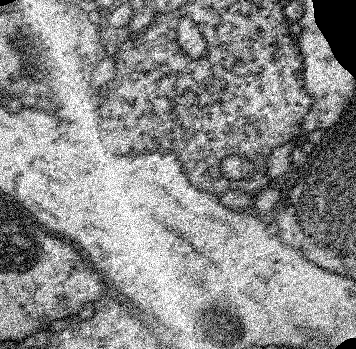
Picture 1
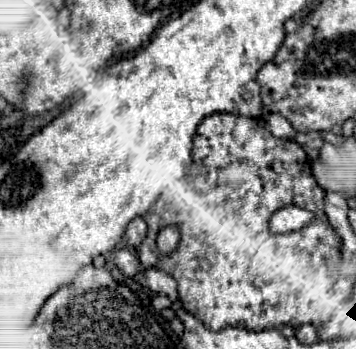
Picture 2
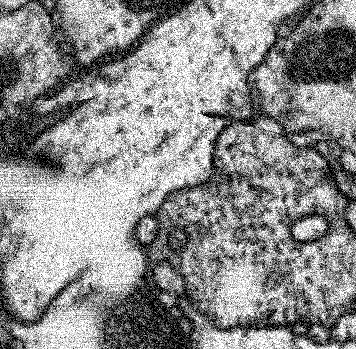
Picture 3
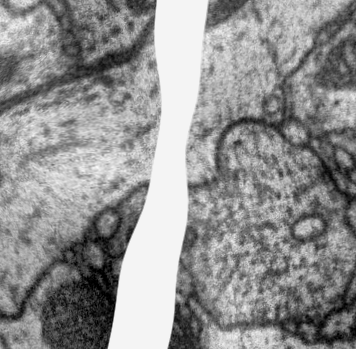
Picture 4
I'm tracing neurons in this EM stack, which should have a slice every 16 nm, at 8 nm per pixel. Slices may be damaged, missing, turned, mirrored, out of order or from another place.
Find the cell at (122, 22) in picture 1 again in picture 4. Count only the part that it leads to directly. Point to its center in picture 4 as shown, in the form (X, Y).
(344, 160)

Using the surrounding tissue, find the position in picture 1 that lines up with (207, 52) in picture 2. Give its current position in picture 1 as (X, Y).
(61, 178)

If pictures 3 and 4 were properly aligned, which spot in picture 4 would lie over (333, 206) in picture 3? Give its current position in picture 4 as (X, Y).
(332, 204)

